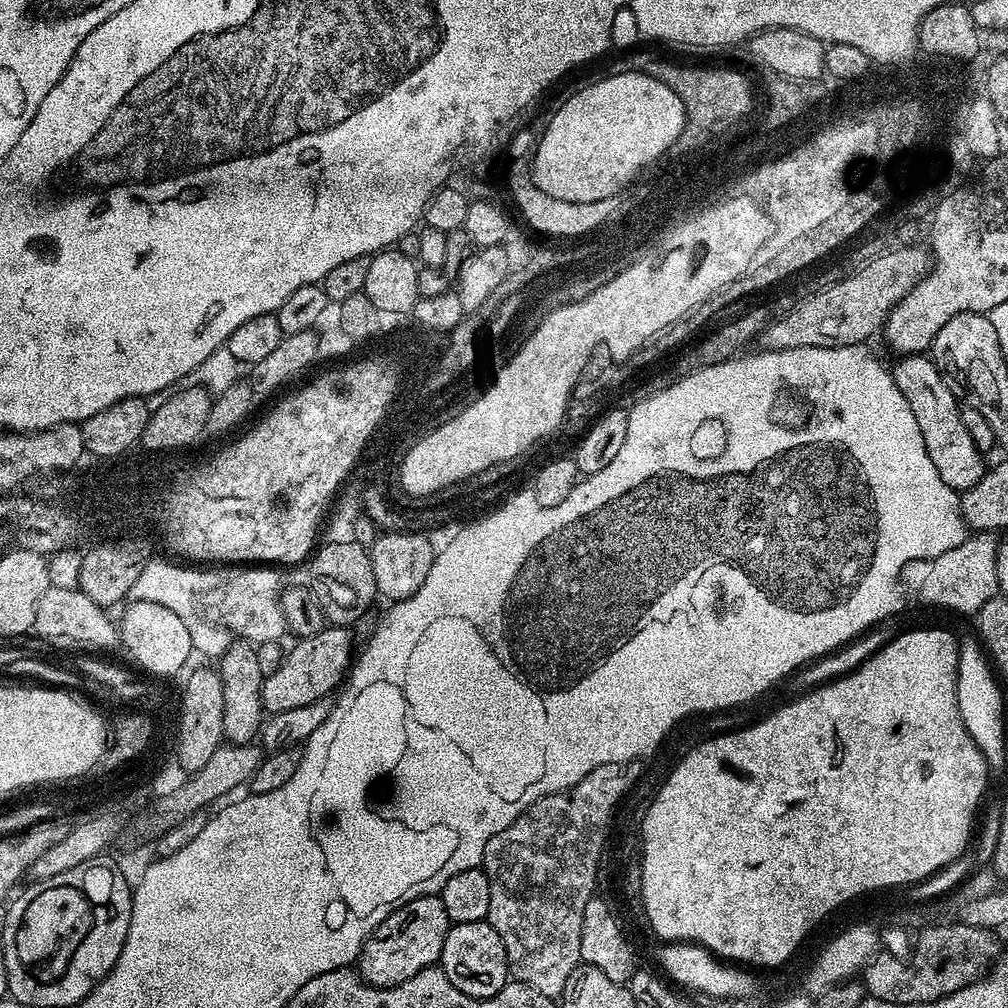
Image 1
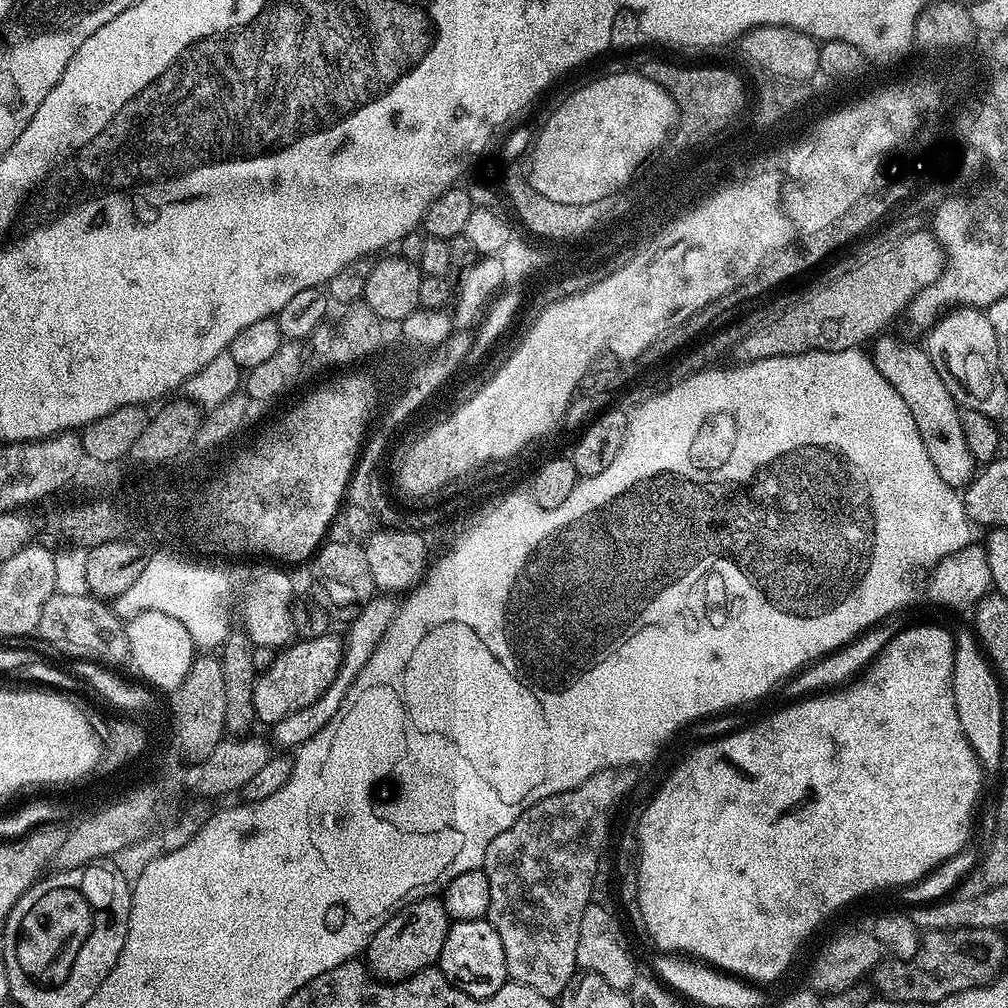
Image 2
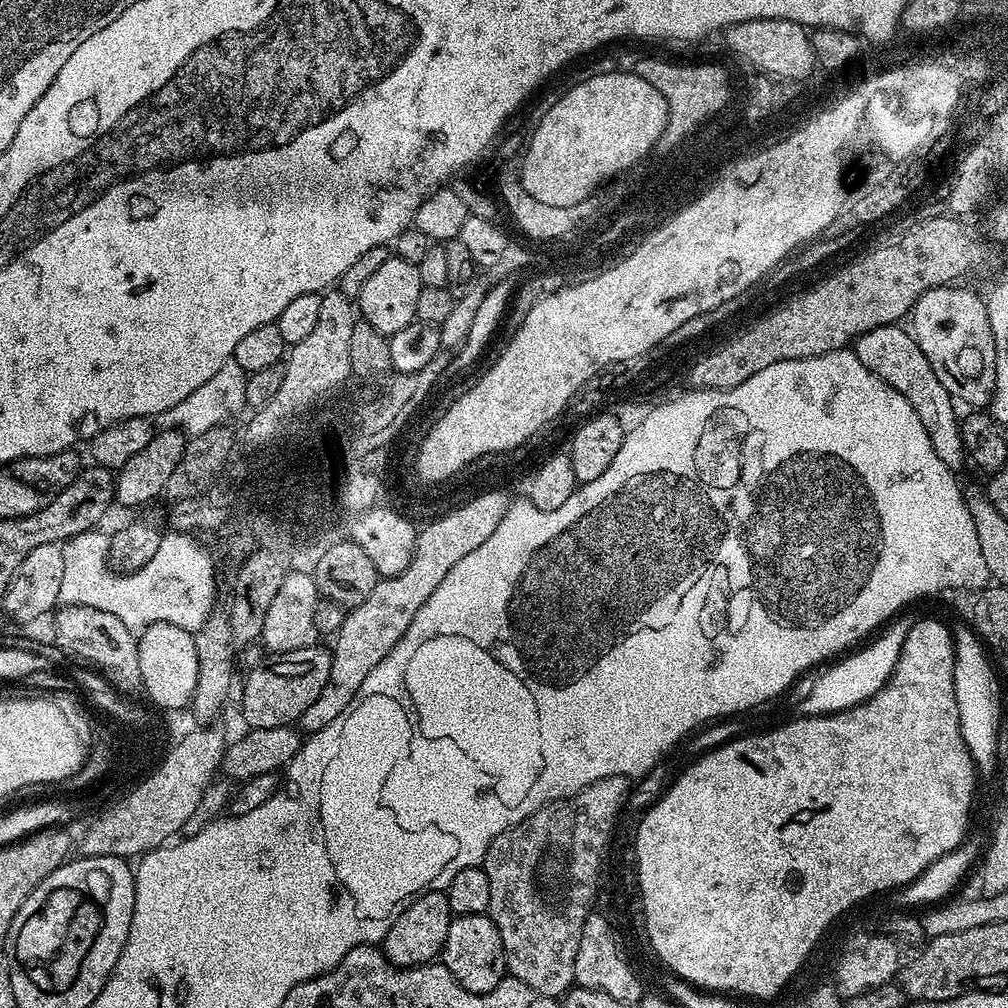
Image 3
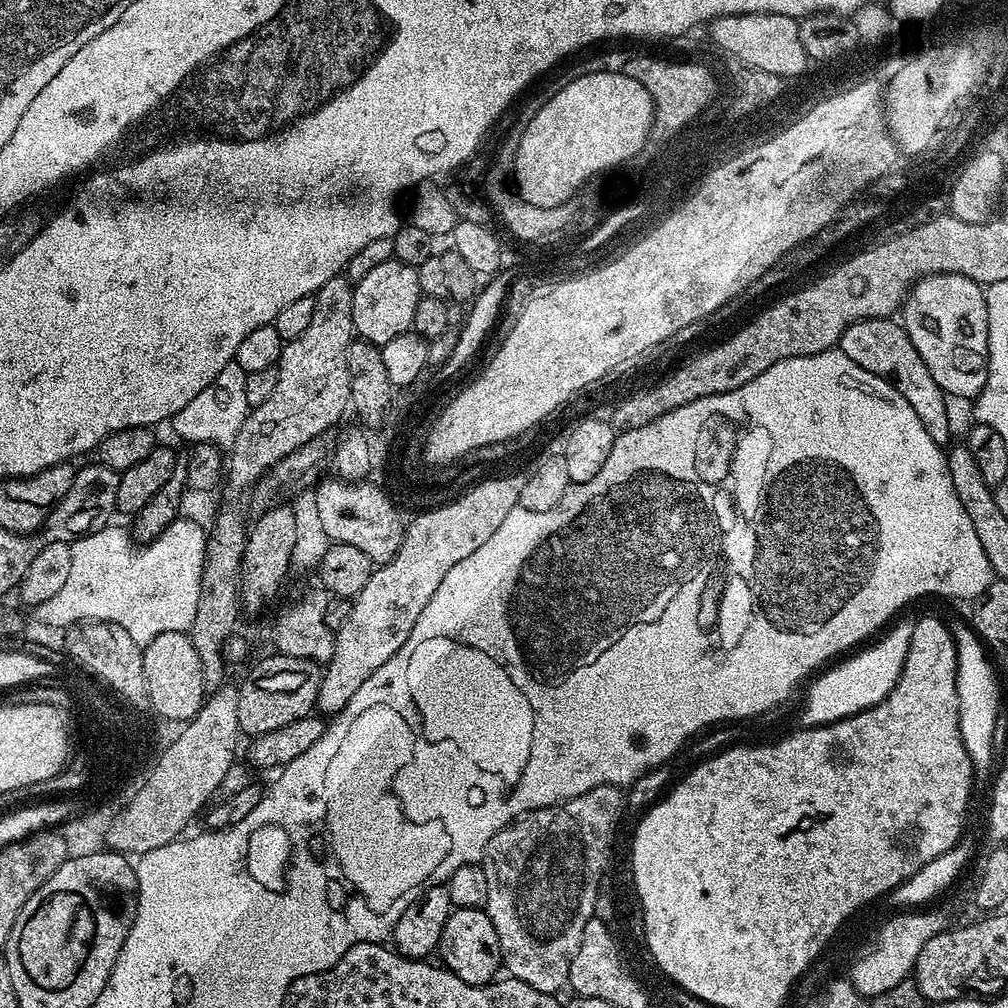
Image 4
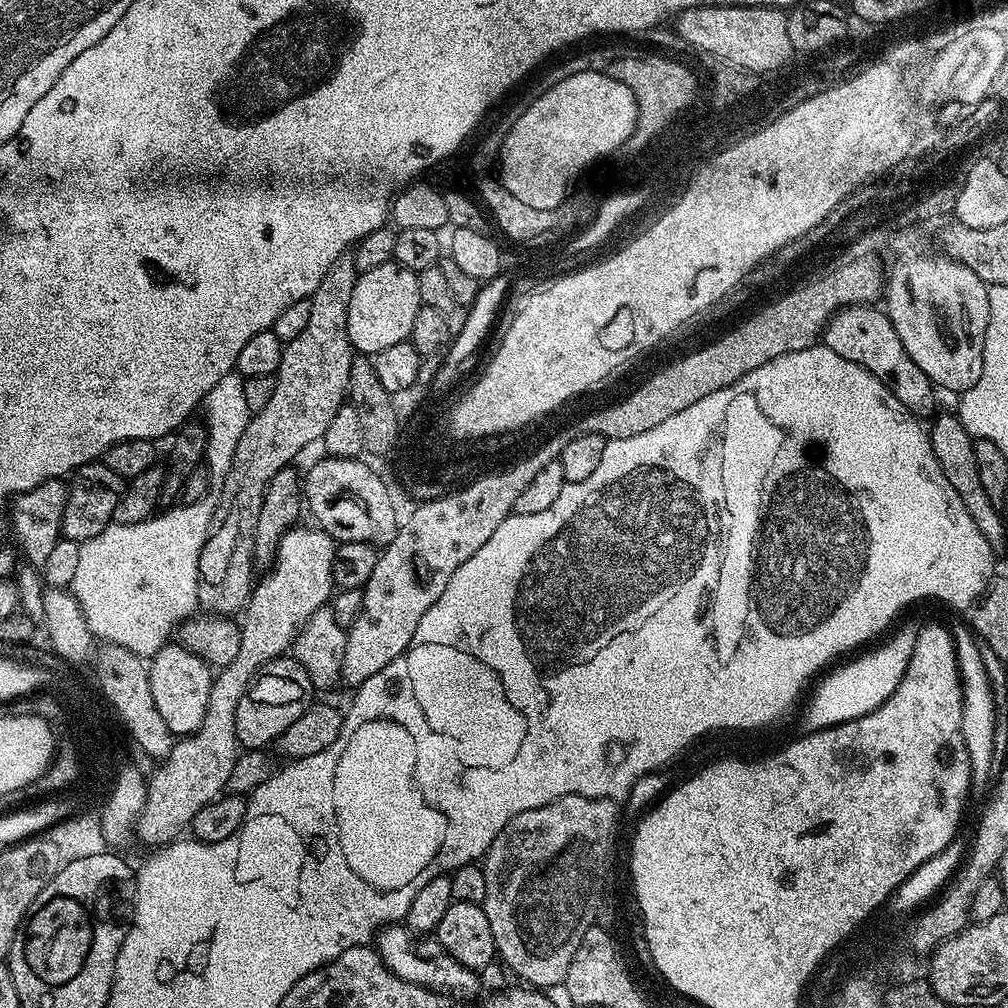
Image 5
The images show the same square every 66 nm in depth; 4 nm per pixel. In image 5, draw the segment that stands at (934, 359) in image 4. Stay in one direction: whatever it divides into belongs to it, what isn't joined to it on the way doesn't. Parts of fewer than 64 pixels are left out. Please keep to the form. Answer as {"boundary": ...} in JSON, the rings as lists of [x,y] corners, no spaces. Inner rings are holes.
{"boundary":[[[913,234],[903,237],[904,240],[896,239],[892,269],[889,267],[886,272],[886,291],[882,300],[888,317],[894,330],[898,330],[898,338],[902,338],[902,346],[906,346],[906,354],[922,366],[922,374],[930,377],[937,389],[962,394],[982,378],[986,326],[990,318],[989,285],[984,284],[974,270],[966,270],[962,262],[952,260],[943,251],[931,252],[924,248],[925,238]]]}

